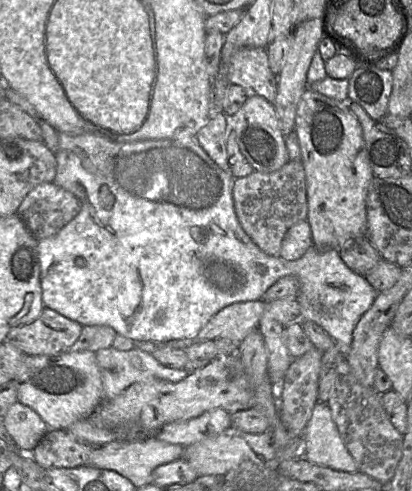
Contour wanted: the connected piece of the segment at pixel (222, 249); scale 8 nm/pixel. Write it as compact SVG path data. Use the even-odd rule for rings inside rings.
M58 132L58 140L59 140L58 150L54 154L57 162L57 167L56 167L56 176L54 178L53 183L65 189L66 191L69 191L73 195L75 195L76 198L80 201L81 209L79 213L69 223L67 223L62 229L60 229L56 234L48 238L38 240L37 253L38 253L38 259L40 264L40 284L41 284L41 291L42 291L42 302L44 307L58 312L64 317L79 323L81 326L93 326L93 325L109 326L113 328L117 334L124 336L128 339L131 339L135 343L142 342L142 341L168 342L171 340L186 339L186 338L191 338L196 336L197 333L209 322L211 317L214 316L217 312L219 312L223 308L237 302L260 300L262 299L266 290L269 289L269 287L271 287L278 279L284 276L294 276L299 280L299 285L300 285L299 291L296 295L296 299L300 306L301 324L305 321L313 321L318 325L320 325L330 335L330 337L335 341L335 343L339 346L339 348L342 350L343 354L346 356L346 359L347 359L347 353L352 342L353 331L355 329L355 326L360 320L360 318L363 316L363 314L371 307L375 298L378 295L378 292L366 280L365 276L354 272L344 263L344 261L340 257L339 249L317 248L314 245L312 245L302 257L292 261L285 260L281 256L275 257L275 256L270 256L264 253L246 234L246 232L243 230L243 228L241 227L237 219L235 209L234 209L233 195L232 195L233 183L236 178L234 178L230 172L223 171L213 160L211 160L211 158L207 155L207 153L201 148L196 138L181 139L178 141L143 140L143 141L120 143L120 142L112 141L106 137L103 137L97 134L91 134L91 133L69 134L69 133ZM159 312L163 312L162 318L158 318L157 316Z

